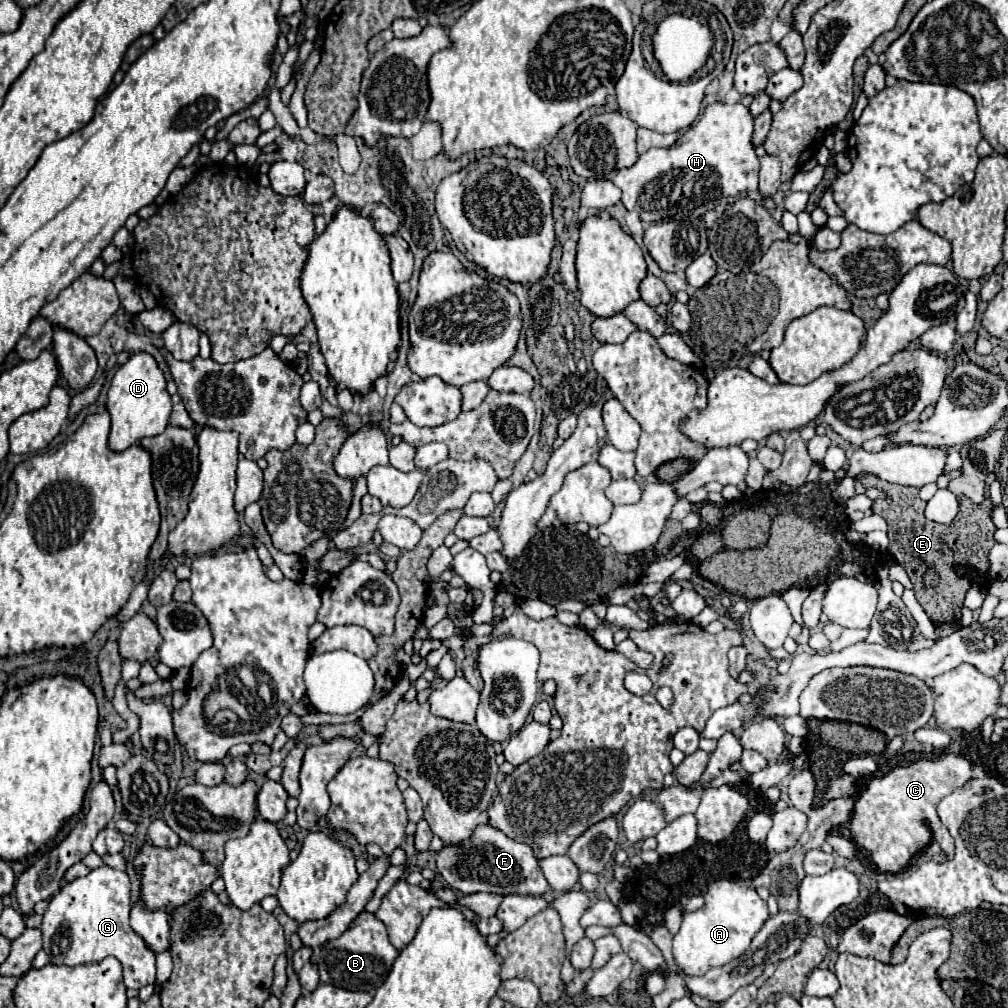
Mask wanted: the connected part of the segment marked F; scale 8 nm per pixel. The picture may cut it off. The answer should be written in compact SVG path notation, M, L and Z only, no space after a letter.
M491 824L479 826L475 834L461 844L445 846L437 854L437 870L451 888L463 894L493 892L501 896L507 894L543 896L551 890L539 868L539 860L531 852L531 846L507 838L503 832L491 828Z

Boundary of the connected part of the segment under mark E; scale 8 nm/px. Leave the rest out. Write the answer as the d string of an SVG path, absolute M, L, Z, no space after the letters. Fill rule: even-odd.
M865 476L861 478L861 484L865 488L873 486L887 492L887 500L875 500L873 512L879 512L887 524L889 524L889 552L897 560L899 566L905 568L905 572L911 578L917 602L923 606L927 616L933 620L933 624L947 624L959 620L959 610L963 606L965 592L969 590L971 580L957 574L955 566L965 564L973 566L981 572L989 572L987 564L987 552L995 544L993 532L995 526L989 518L989 512L993 508L993 502L989 496L985 502L975 504L965 494L958 495L959 512L951 524L937 524L925 518L925 502L919 498L915 488L891 484L885 480L879 480L877 476ZM931 572L931 574L929 574Z

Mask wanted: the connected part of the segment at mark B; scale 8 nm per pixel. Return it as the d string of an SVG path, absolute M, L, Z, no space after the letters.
M363 910L351 926L335 940L329 940L319 956L319 976L321 982L333 984L345 990L363 990L363 992L375 992L385 978L391 972L391 966L395 958L399 956L397 948L387 938L387 928L381 920L375 918L375 914Z

